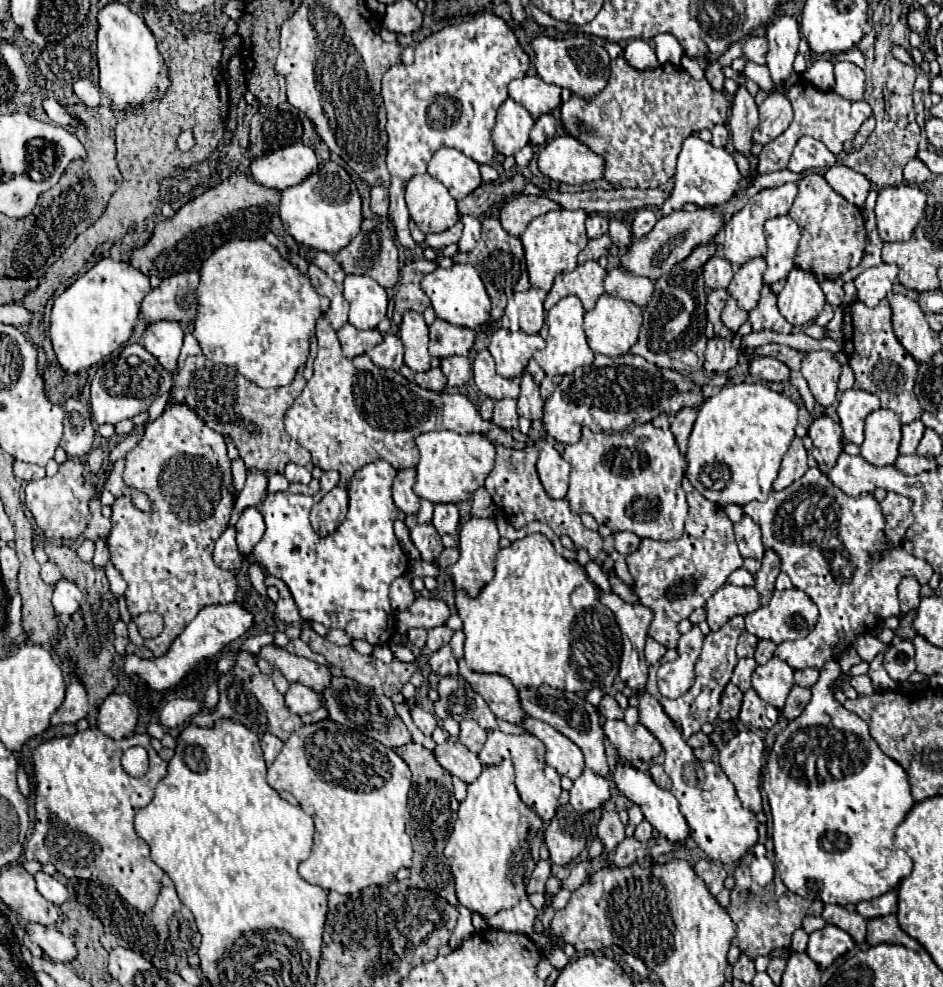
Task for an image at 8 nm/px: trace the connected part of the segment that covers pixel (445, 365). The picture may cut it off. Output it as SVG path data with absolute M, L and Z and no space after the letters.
M445 357L441 359L441 371L449 379L449 387L461 387L471 379L473 367L467 357Z

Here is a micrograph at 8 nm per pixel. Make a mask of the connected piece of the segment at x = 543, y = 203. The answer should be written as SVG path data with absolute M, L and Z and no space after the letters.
M515 195L501 209L501 225L509 235L521 237L525 227L539 215L563 209L559 203L537 195Z

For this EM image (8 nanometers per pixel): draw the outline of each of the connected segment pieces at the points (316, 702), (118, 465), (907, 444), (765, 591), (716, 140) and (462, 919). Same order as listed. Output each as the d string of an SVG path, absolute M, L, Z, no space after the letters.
M299 683L289 687L289 691L285 695L285 703L287 703L289 711L297 713L297 715L313 713L313 711L317 711L323 705L319 693L315 693L313 689L309 689L305 685L299 685Z
M119 459L119 461L115 461L115 469L113 469L113 473L111 473L111 477L107 479L107 485L105 485L105 489L111 491L115 497L121 497L123 493L127 493L123 479L121 479L121 473L123 473L123 461Z
M921 421L903 425L903 439L899 445L899 455L913 455L923 437L923 431L925 431L925 425Z
M767 549L761 563L763 563L761 569L755 573L755 581L757 581L755 589L761 595L761 605L767 605L771 595L773 595L773 589L775 589L775 579L777 579L777 575L781 571L781 561L779 561L775 551Z
M715 125L715 127L711 129L711 133L713 133L711 143L713 143L715 147L725 147L725 145L727 145L727 141L729 141L729 131L727 131L725 125Z
M459 907L459 919L457 919L457 925L455 929L451 931L451 939L449 939L449 947L451 949L457 949L461 947L463 941L467 941L469 937L473 937L475 933L475 927L471 923L471 911L467 907Z

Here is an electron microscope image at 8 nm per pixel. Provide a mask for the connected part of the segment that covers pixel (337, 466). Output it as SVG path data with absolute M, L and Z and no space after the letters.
M325 315L317 319L315 335L317 355L313 361L313 377L285 413L285 429L289 437L311 453L311 463L315 467L353 475L363 465L383 459L397 471L409 467L415 469L415 437L419 433L441 429L459 435L479 433L491 443L501 443L511 449L525 447L525 443L513 439L511 433L493 421L485 421L465 395L423 389L397 371L375 367L367 355L347 359L335 331L327 325Z

